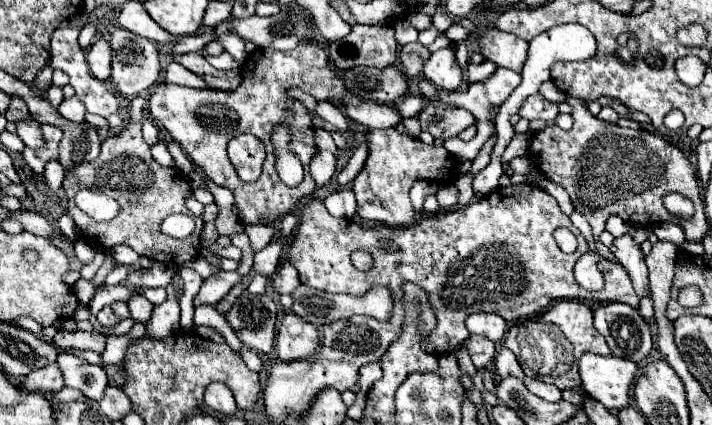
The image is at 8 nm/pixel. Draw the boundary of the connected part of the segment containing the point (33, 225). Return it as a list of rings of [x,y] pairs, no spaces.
[[[18,210],[18,212],[12,212],[10,218],[22,222],[24,230],[28,230],[28,232],[40,232],[40,236],[50,236],[52,234],[52,226],[40,214]]]

